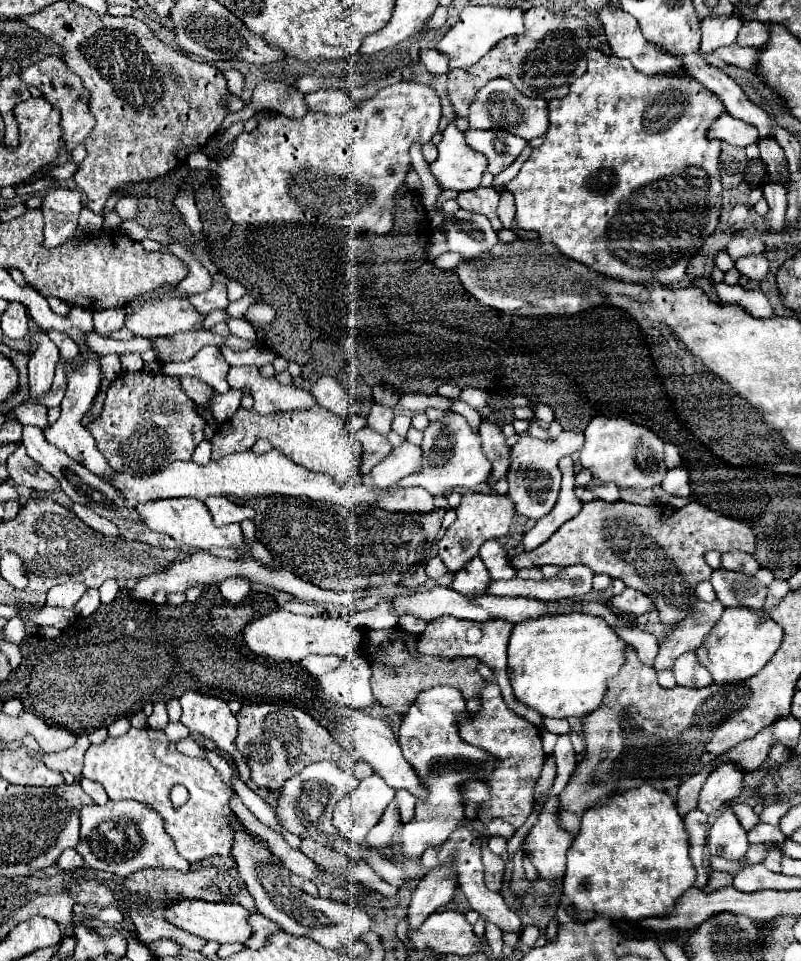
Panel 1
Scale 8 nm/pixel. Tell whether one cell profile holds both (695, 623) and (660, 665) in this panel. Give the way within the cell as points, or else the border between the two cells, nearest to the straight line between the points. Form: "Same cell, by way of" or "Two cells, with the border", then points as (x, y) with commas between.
Same cell, by way of (671, 645)

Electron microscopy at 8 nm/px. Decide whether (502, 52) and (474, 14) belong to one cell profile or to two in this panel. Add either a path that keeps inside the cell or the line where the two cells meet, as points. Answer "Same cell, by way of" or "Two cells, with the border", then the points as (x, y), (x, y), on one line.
Two cells, with the border (450, 70), (468, 69), (475, 66), (503, 39), (524, 35), (524, 14), (526, 14), (526, 10)

